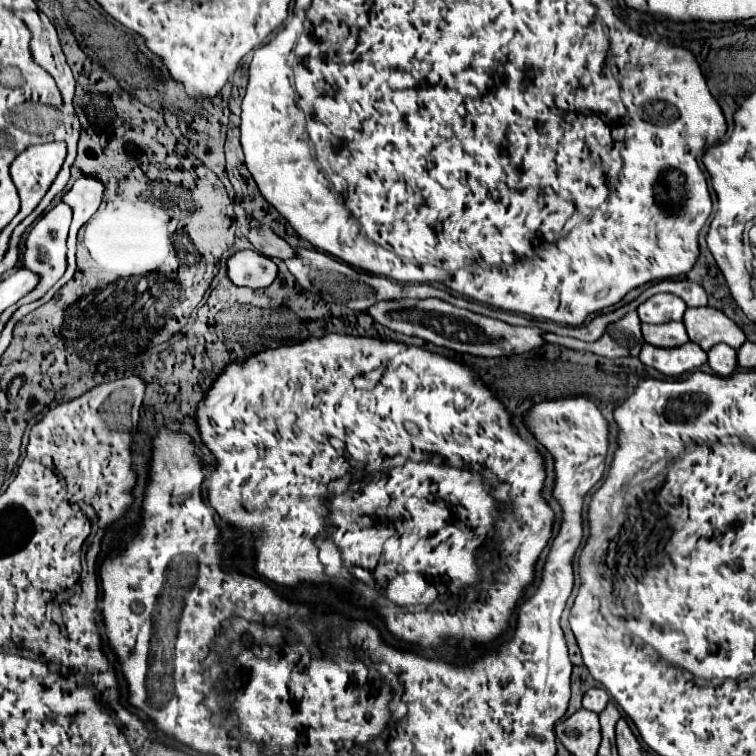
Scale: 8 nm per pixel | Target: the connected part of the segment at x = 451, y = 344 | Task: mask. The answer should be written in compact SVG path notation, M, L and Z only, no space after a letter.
M397 300L397 302L381 302L373 308L369 308L369 314L383 326L407 334L417 336L423 340L429 340L437 346L451 348L461 354L473 354L473 356L487 356L487 358L501 358L501 356L513 356L513 354L525 354L531 350L537 350L545 344L545 338L541 336L541 328L523 328L523 326L511 326L501 320L475 314L471 310L461 310L449 302L441 300Z

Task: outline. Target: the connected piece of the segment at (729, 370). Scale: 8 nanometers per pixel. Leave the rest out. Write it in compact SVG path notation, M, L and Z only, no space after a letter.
M717 344L717 348L711 348L707 352L709 366L719 376L729 376L737 370L737 352L727 344Z

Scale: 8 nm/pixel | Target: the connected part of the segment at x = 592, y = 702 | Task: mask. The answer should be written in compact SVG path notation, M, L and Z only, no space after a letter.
M591 688L585 696L583 696L583 708L593 710L593 712L603 712L605 706L609 704L609 694L603 688Z

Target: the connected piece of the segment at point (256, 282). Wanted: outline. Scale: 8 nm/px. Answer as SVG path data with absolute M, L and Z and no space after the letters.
M241 250L227 260L227 276L231 282L237 286L249 286L253 290L271 286L277 272L275 262L255 250Z

